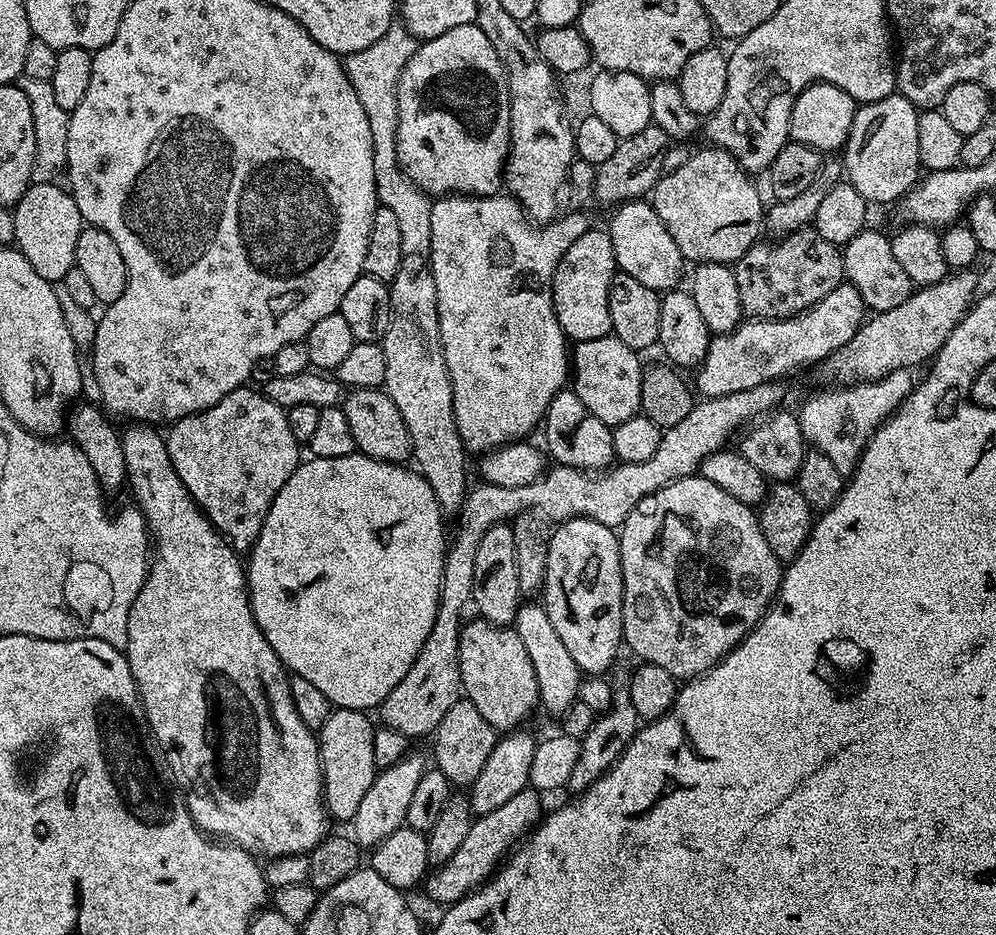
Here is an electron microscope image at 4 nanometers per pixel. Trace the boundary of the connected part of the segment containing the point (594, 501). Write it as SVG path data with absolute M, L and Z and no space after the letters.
M773 382L754 386L750 390L738 390L734 394L701 399L694 404L690 414L687 414L682 422L661 431L658 450L654 450L654 455L646 458L646 462L630 462L629 464L620 462L597 473L585 472L583 468L571 468L565 464L556 464L549 467L544 475L530 486L494 486L483 482L477 483L477 488L475 485L469 491L468 497L464 499L464 504L458 513L460 521L456 524L456 533L453 536L451 533L446 544L444 573L440 587L440 609L436 611L434 626L430 630L430 634L426 634L426 642L422 646L414 666L410 666L410 670L406 670L406 678L402 678L402 682L398 682L398 686L394 686L394 690L390 690L390 694L380 705L378 715L384 719L381 720L383 727L398 730L410 738L431 737L435 733L436 727L442 722L442 718L446 718L450 706L454 706L454 702L458 702L462 698L460 629L462 621L465 619L464 607L467 604L469 607L474 590L474 574L476 573L474 570L474 550L478 550L478 542L482 542L482 534L486 534L486 530L490 530L492 524L511 522L521 516L523 512L539 512L549 522L563 522L585 516L594 522L602 522L602 526L607 528L619 529L620 525L626 522L630 510L634 510L634 506L638 506L638 502L642 502L642 498L654 494L659 488L670 486L675 480L693 475L706 457L713 456L714 453L729 447L731 440L728 439L736 431L739 433L745 426L751 425L753 422L759 421L765 414L771 413L779 405L776 403L784 396L784 386L783 383Z

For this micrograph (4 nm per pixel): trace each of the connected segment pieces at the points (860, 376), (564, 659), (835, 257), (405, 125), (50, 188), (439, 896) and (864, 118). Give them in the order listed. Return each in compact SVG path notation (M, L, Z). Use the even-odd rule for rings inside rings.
M956 270L936 284L917 287L902 306L894 310L869 315L859 330L844 346L831 352L822 369L841 385L859 384L866 380L881 380L886 374L903 368L915 369L915 364L931 361L937 350L950 338L958 322L967 314L976 296L977 273Z
M536 602L523 603L516 612L513 620L516 633L525 643L527 654L534 664L535 677L538 678L539 698L541 709L550 714L562 716L570 705L579 699L580 682L582 673L574 658L567 653L562 638L550 623L549 615L546 614L543 605Z
M805 226L793 232L783 233L773 244L757 242L752 245L742 258L736 261L734 271L738 278L738 298L742 298L742 306L749 317L757 320L785 320L791 316L797 316L812 308L830 290L845 283L844 254L837 245L826 242L822 234L814 226Z
M475 24L454 26L454 30L446 30L446 34L438 34L438 38L423 41L415 54L406 62L398 82L398 126L396 127L396 158L404 173L412 179L412 183L422 192L439 198L449 194L471 194L474 196L494 196L501 191L504 178L504 166L508 159L508 147L512 141L510 134L510 94L508 79L504 73L504 63L498 58L494 46L490 46L490 38L482 34Z
M59 183L29 184L26 194L14 205L15 247L30 262L30 266L42 278L53 282L63 281L64 275L76 263L78 234L85 227L78 206L67 187L59 188Z
M525 790L514 794L514 798L498 806L498 810L490 810L490 814L475 817L470 826L470 834L466 834L462 846L458 846L454 858L439 865L438 870L433 871L423 881L422 888L428 891L429 898L437 900L438 903L444 904L443 906L451 906L469 892L479 888L499 869L502 861L517 847L518 842L523 841L540 823L540 800L541 793Z
M893 94L878 102L857 107L854 126L842 149L847 183L862 194L869 205L899 201L916 187L922 176L918 158L918 118L920 112L904 96Z

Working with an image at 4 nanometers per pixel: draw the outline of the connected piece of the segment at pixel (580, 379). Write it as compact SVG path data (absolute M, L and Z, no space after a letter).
M614 334L579 341L571 349L570 368L574 373L570 380L571 387L578 394L582 406L586 406L586 410L591 416L598 418L598 422L615 426L634 418L641 411L640 395L642 394L643 371L642 363L640 364L640 360L636 356L639 356L637 349L626 346L626 342L622 342Z

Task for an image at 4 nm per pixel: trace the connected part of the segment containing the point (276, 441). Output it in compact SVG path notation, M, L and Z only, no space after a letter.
M245 386L226 394L226 398L206 410L184 416L169 428L172 429L167 429L166 439L170 462L174 462L178 478L182 478L186 490L201 512L237 553L251 553L262 530L262 522L266 522L270 502L274 502L286 478L290 478L290 474L294 474L294 470L302 462L302 446L294 438L294 434L290 434L287 411L278 407L263 391Z

